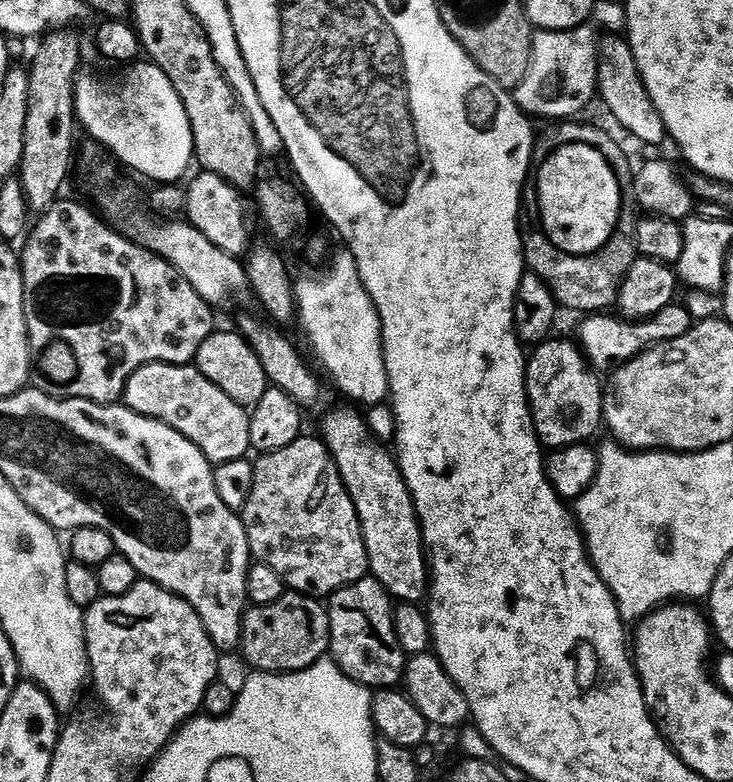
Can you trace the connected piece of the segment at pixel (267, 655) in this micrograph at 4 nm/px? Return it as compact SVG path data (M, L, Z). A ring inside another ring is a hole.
M285 594L270 606L249 607L242 617L244 629L240 632L240 648L248 668L258 672L302 672L325 659L330 652L330 618L327 607L319 599L299 594Z

